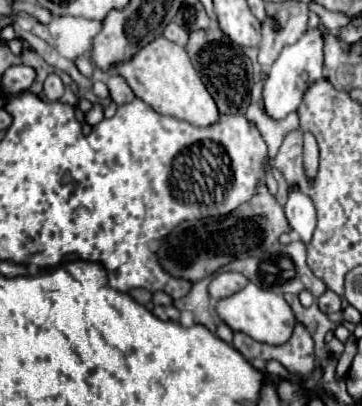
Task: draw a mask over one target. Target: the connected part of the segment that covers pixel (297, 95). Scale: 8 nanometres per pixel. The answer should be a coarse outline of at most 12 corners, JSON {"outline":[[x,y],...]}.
{"outline":[[325,27],[285,45],[263,87],[273,119],[323,77]]}

